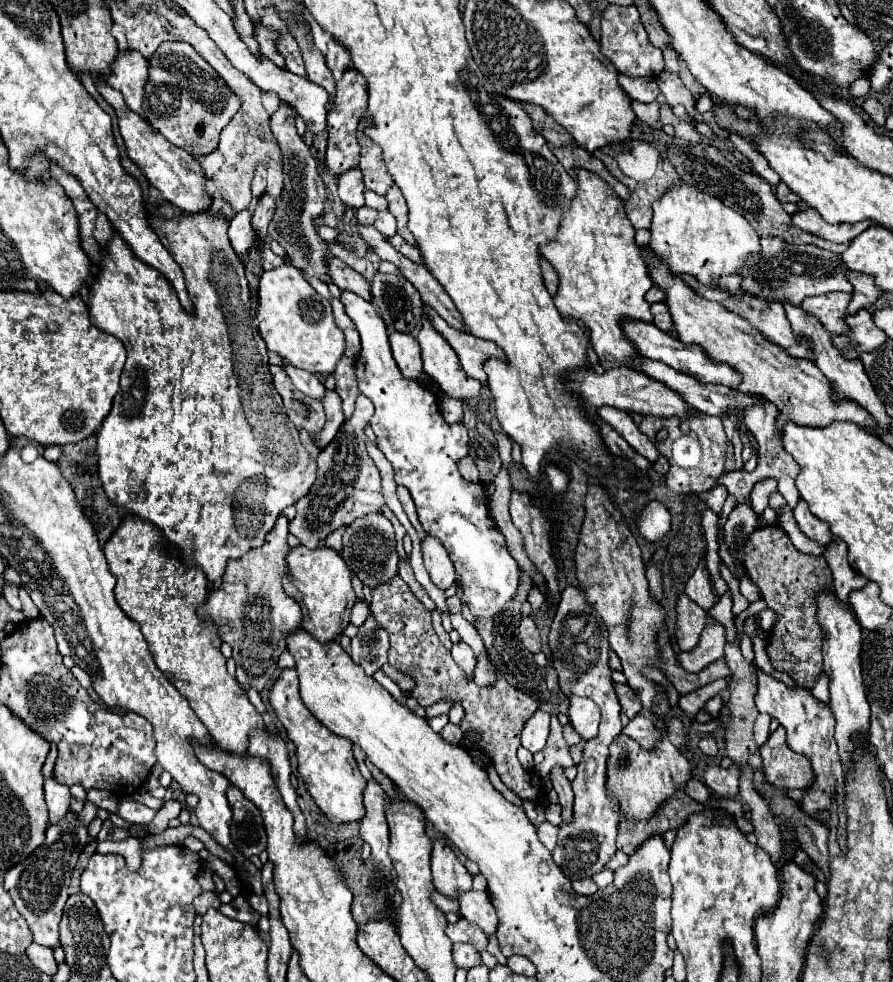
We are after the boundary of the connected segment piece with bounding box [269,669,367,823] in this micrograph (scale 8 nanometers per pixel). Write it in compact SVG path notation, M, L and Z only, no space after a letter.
M283 669L279 679L269 691L269 703L277 715L277 719L287 729L289 739L295 743L297 749L297 761L299 761L299 775L305 781L307 791L311 793L313 801L319 805L319 809L327 815L333 823L353 823L361 821L365 817L363 807L363 789L365 779L357 769L357 763L353 759L351 741L345 737L339 737L331 733L327 727L323 727L303 705L299 697L299 679L295 669Z

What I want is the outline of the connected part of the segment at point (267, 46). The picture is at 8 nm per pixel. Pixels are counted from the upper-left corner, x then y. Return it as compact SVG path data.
M257 23L255 25L255 37L257 37L259 45L261 45L261 55L271 59L271 63L275 63L277 67L283 67L285 61L283 61L283 57L275 49L275 41L277 41L279 33L275 33L275 31L267 29L267 27L263 27L261 23Z

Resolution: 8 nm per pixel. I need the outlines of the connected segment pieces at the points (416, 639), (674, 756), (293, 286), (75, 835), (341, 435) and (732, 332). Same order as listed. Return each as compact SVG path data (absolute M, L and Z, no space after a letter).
M393 577L389 583L371 591L371 613L377 623L389 633L391 647L389 647L389 665L397 667L399 671L415 677L417 687L411 695L417 699L421 707L429 707L439 699L451 699L453 703L463 703L465 719L461 723L463 731L479 731L481 741L479 745L485 749L487 755L493 757L493 765L501 777L501 781L513 789L521 799L537 801L541 797L541 779L525 771L517 759L517 749L521 747L519 735L523 723L539 709L539 701L517 691L505 679L499 677L495 687L477 687L475 681L467 681L463 671L455 665L449 649L445 649L431 625L431 613L421 607L421 603L413 597L407 583Z
M617 735L617 739L609 747L607 759L607 789L611 795L619 797L621 811L631 819L649 819L659 805L673 795L679 787L683 789L687 779L691 777L691 765L683 757L683 753L669 741L665 735L655 743L653 749L645 751L641 745L627 735Z
M289 263L261 275L257 321L267 349L281 355L289 365L309 373L331 375L337 361L345 353L345 337L333 321L331 303L319 297L305 277Z
M71 811L61 823L53 823L47 827L47 839L29 859L5 871L5 891L11 895L17 911L29 923L33 937L43 947L59 945L59 921L67 901L67 887L71 871L79 859L79 853L89 843L89 829L83 825L75 811Z
M357 397L353 417L343 423L327 449L323 449L317 457L317 483L313 483L309 495L295 503L297 515L289 523L289 533L293 533L305 547L315 549L331 531L339 529L341 525L353 523L357 517L365 517L371 511L381 511L385 499L381 495L381 479L379 471L373 465L371 457L365 449L365 433L363 427L369 423L373 415L373 403L365 397Z
M645 249L645 255L651 257L651 279L667 293L667 307L673 317L675 331L679 341L689 345L699 345L703 353L717 361L733 367L741 373L741 383L737 391L747 391L755 395L763 395L769 403L781 411L781 417L803 423L809 427L825 427L833 421L851 421L861 427L873 427L873 417L867 415L865 409L853 405L853 401L833 401L831 383L821 375L821 371L809 359L795 359L785 355L781 347L777 347L771 339L765 339L755 327L751 327L737 313L725 309L721 303L701 299L693 289L689 289L679 275L671 275L661 259L653 255L653 251Z

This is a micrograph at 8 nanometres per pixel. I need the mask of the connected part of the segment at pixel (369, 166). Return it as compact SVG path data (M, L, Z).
M361 119L357 135L359 135L359 145L361 145L361 171L363 171L363 179L365 179L365 187L375 191L377 195L385 195L385 191L391 187L393 179L381 159L381 149L369 139L365 137L363 129L373 125L369 119Z

